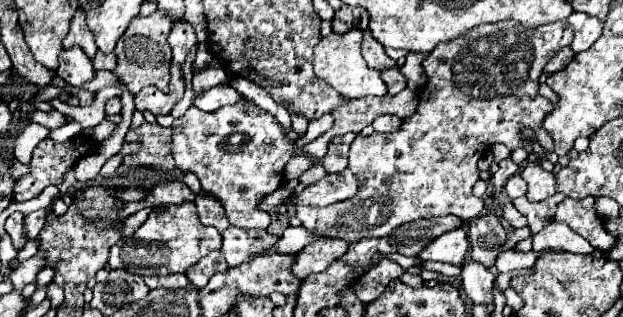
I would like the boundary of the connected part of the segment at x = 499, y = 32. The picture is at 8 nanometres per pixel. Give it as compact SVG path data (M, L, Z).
M498 22L498 24L482 24L482 26L476 26L474 30L458 36L454 42L446 42L442 46L436 46L422 62L422 68L428 76L428 82L424 86L424 90L420 92L420 104L416 108L416 112L402 120L402 126L400 130L392 132L392 134L380 134L380 132L374 132L372 136L356 136L352 146L350 146L350 154L348 154L348 168L358 176L360 180L360 190L354 198L348 198L344 202L336 202L336 204L330 204L326 206L324 210L314 210L314 206L298 206L296 210L296 216L302 220L302 226L308 228L308 230L316 230L318 234L324 234L324 236L332 236L332 238L342 238L346 242L354 242L358 238L380 238L380 236L386 236L390 234L390 230L394 230L396 226L404 224L404 222L414 222L418 218L432 218L432 216L444 216L444 214L456 214L460 216L464 222L480 216L484 212L484 200L482 198L476 198L472 196L472 186L479 180L480 170L478 169L478 158L488 150L488 142L502 142L506 146L510 146L512 142L512 150L514 148L520 148L522 142L520 142L520 136L518 136L518 126L530 126L534 130L538 130L538 144L542 144L546 150L552 150L552 140L550 136L540 130L540 124L542 124L542 118L552 110L552 104L550 100L546 100L544 96L538 94L538 78L542 74L542 68L546 66L546 62L558 54L558 50L562 50L564 46L568 46L572 42L572 36L574 36L574 28L568 24L568 22L552 22L552 24L544 24L544 26L538 26L538 28L532 28L532 30L524 30L520 24L514 24L514 22Z

